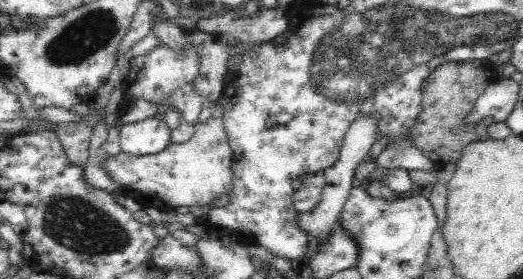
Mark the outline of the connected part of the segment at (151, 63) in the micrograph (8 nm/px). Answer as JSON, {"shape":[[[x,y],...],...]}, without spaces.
{"shape":[[[159,44],[143,55],[132,56],[129,63],[130,68],[124,84],[118,88],[122,93],[122,104],[117,112],[120,117],[125,108],[131,106],[135,99],[142,98],[152,104],[160,103],[176,89],[192,83],[192,79],[198,74],[198,54],[191,44],[188,44],[183,53],[176,53],[172,47]]]}

